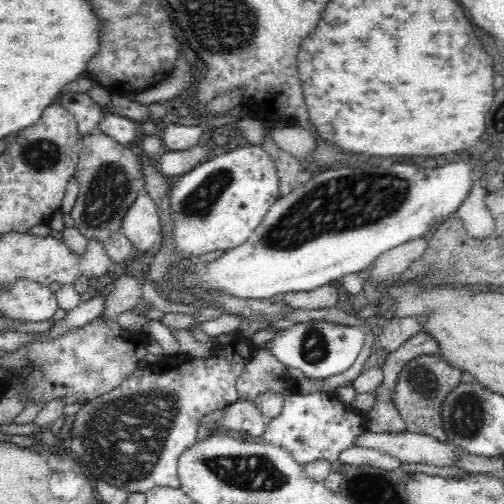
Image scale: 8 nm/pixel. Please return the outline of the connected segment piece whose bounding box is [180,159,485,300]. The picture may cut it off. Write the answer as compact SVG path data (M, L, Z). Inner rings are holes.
M462 159L427 169L408 164L392 164L390 168L364 166L364 170L362 166L327 167L300 188L280 197L242 244L227 249L216 262L208 262L200 270L182 274L180 284L182 288L198 286L198 290L204 292L220 290L220 296L260 300L289 292L316 290L332 280L342 280L345 275L367 271L384 252L424 236L435 222L454 216L472 190L472 178L483 174L485 167L480 167L480 174L473 174L473 166Z

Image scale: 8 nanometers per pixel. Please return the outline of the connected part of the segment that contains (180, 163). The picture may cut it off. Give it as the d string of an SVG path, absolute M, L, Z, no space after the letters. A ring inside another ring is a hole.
M200 142L193 148L188 148L181 151L169 151L160 156L160 168L162 174L166 176L178 176L178 174L186 174L195 166L202 163L204 156L210 152L210 148L214 146L212 142L208 146L202 146L204 142Z

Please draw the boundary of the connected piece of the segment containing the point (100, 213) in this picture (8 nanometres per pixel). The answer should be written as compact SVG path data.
M95 132L80 138L82 149L77 164L79 191L70 216L74 228L79 230L86 240L100 240L102 243L112 232L121 232L122 218L136 201L138 192L144 188L144 177L140 172L136 150L120 145L105 133Z

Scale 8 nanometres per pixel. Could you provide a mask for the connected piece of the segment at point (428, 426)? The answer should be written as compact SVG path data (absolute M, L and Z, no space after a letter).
M420 354L407 361L406 366L398 376L398 382L389 394L389 402L404 421L406 430L433 436L440 442L449 442L448 435L439 418L439 409L447 393L460 384L463 371L448 364L439 354Z

